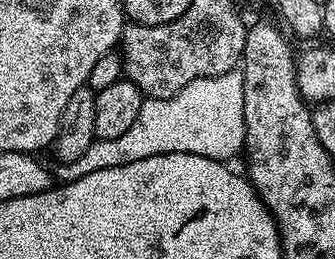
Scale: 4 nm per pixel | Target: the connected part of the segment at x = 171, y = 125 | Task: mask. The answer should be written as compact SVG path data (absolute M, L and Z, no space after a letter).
M239 70L232 72L224 72L218 76L211 78L199 78L195 82L187 82L187 86L183 86L183 90L179 90L179 94L175 94L166 100L150 100L146 99L141 105L139 116L135 118L135 122L124 132L119 138L107 138L106 140L94 139L91 146L87 146L85 153L80 158L75 158L75 162L67 162L66 164L58 163L55 168L55 176L58 181L68 182L83 178L83 174L95 174L95 170L111 170L111 166L127 166L127 162L139 162L143 158L151 158L159 154L199 154L203 158L211 158L212 160L220 160L222 162L232 161L232 156L242 151L245 146L245 123L243 122L243 74Z

